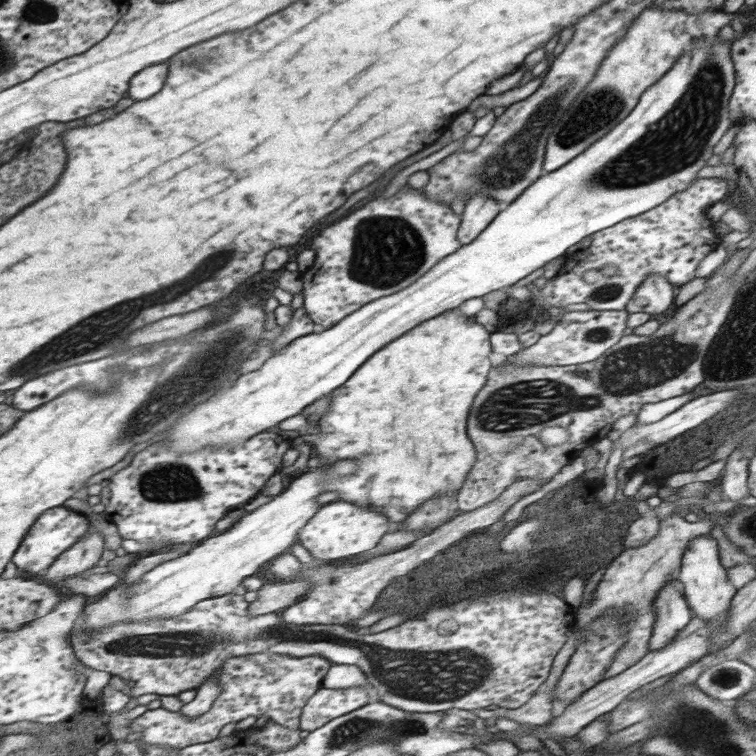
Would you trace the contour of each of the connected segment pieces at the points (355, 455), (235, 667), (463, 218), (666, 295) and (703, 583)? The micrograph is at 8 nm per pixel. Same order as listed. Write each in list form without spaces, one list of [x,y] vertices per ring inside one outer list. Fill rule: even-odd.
[[[457,309],[445,311],[441,315],[420,323],[419,326],[412,328],[412,331],[405,332],[399,339],[393,340],[393,343],[385,344],[385,347],[371,355],[368,361],[343,386],[333,390],[332,396],[328,400],[328,411],[318,419],[319,432],[301,435],[296,441],[292,441],[293,444],[301,441],[313,446],[319,464],[315,468],[310,468],[309,473],[327,468],[329,465],[336,463],[337,460],[357,460],[357,463],[361,464],[359,470],[355,472],[353,482],[351,482],[349,476],[339,477],[336,480],[329,479],[329,482],[325,482],[325,492],[335,492],[337,500],[357,504],[357,508],[365,506],[373,508],[375,512],[385,512],[385,516],[389,516],[390,526],[391,524],[403,523],[405,518],[408,518],[419,504],[431,500],[433,496],[441,496],[441,494],[447,494],[447,492],[456,493],[463,486],[464,481],[468,479],[468,473],[472,471],[476,462],[476,449],[473,448],[471,438],[467,438],[467,434],[465,434],[465,420],[471,412],[471,405],[475,397],[484,388],[485,376],[487,376],[489,366],[491,366],[489,358],[487,358],[490,344],[490,342],[487,342],[487,336],[489,334],[483,330],[483,326],[479,326],[479,323],[469,322],[467,316],[460,314]],[[357,476],[369,478],[369,484],[361,484],[361,478],[357,478]]]
[[[260,652],[254,655],[231,657],[217,671],[219,692],[213,704],[205,714],[197,718],[181,716],[179,712],[170,712],[162,707],[146,710],[129,724],[126,740],[137,740],[150,745],[166,745],[180,749],[190,744],[209,742],[217,738],[221,726],[229,722],[239,722],[246,716],[265,716],[279,726],[295,730],[300,724],[300,714],[304,704],[316,690],[319,690],[323,678],[332,663],[322,656],[294,657],[283,654]]]
[[[473,194],[465,200],[460,215],[459,241],[461,245],[473,241],[499,213],[502,205],[487,196]]]
[[[651,274],[639,283],[632,302],[624,310],[628,313],[663,314],[674,303],[675,288],[663,276]]]
[[[709,534],[697,536],[689,540],[685,548],[683,558],[680,560],[680,568],[675,578],[682,587],[682,594],[688,608],[693,610],[696,618],[705,623],[721,623],[727,621],[729,602],[736,593],[735,587],[727,581],[726,567],[719,563],[717,556],[717,542]]]

